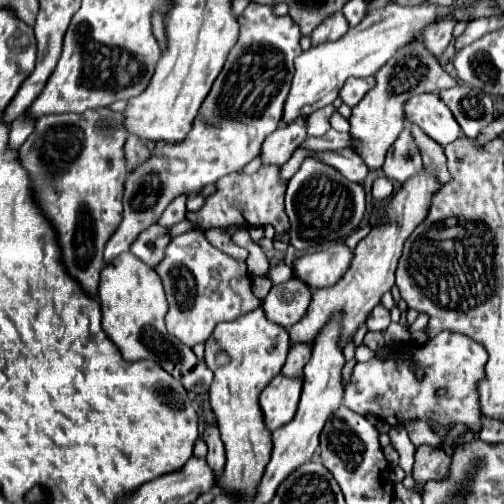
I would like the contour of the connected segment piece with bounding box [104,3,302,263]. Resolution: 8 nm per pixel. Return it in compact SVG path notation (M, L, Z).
M250 3L238 21L240 37L200 105L188 139L184 143L156 143L152 155L128 173L122 199L124 219L104 251L108 263L128 251L144 227L160 219L172 199L202 193L206 185L216 183L220 177L242 171L260 153L264 139L278 127L294 75L294 59L302 53L300 29L288 15L276 17L270 5L258 3Z

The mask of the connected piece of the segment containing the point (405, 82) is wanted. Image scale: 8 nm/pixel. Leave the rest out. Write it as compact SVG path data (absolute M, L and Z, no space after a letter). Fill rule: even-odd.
M416 39L416 43L408 43L408 47L402 47L396 51L396 55L376 73L376 87L364 95L364 99L352 109L350 121L350 133L354 137L354 151L366 161L370 171L382 169L384 155L388 147L396 141L400 131L404 129L404 101L418 93L430 93L440 91L446 87L454 87L456 79L452 79L436 61L436 57L424 47L422 39Z

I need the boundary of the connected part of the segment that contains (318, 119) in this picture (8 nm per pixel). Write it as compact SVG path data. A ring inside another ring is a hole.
M328 105L328 107L322 107L320 111L314 111L312 115L308 115L308 119L306 119L306 133L312 135L312 137L324 135L330 129L330 115L334 111L336 109L332 105Z

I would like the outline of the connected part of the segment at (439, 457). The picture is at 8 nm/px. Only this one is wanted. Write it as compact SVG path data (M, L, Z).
M420 445L420 447L416 447L414 459L416 461L414 461L414 473L412 475L414 475L414 481L420 483L422 487L426 481L444 479L444 475L448 473L450 457L440 447Z

